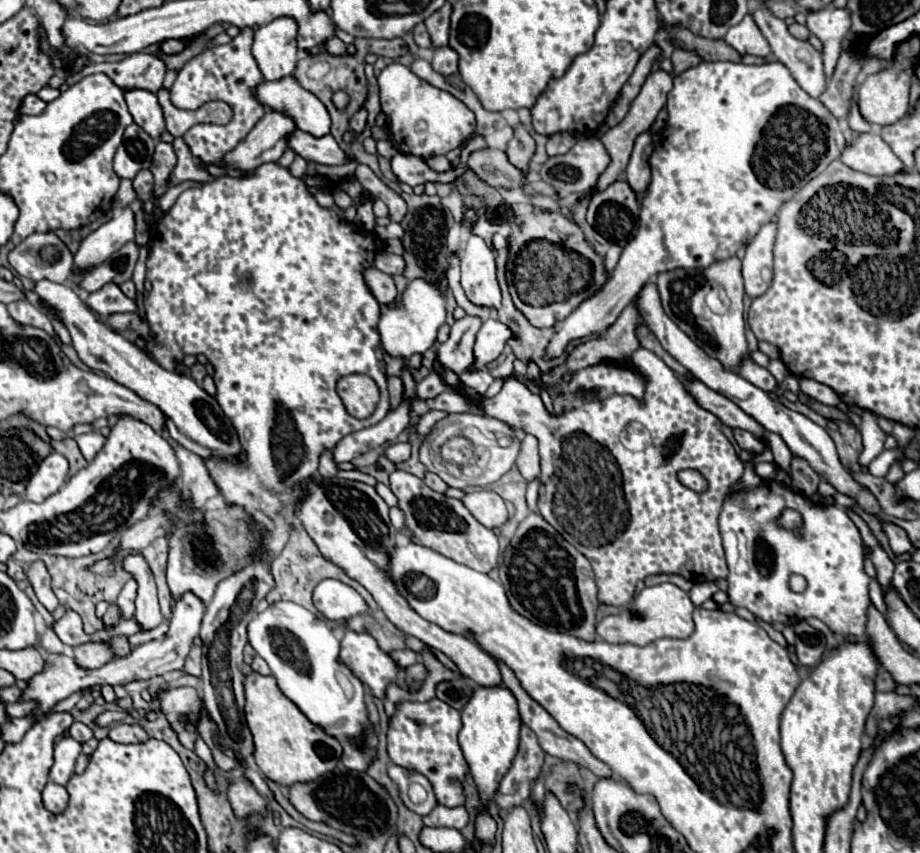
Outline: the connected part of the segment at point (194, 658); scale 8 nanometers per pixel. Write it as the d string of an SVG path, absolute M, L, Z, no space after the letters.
M194 645L194 647L190 649L190 653L188 653L186 661L184 661L184 667L182 667L182 671L184 671L186 675L200 677L200 653L202 653L202 649L200 649L198 645Z

